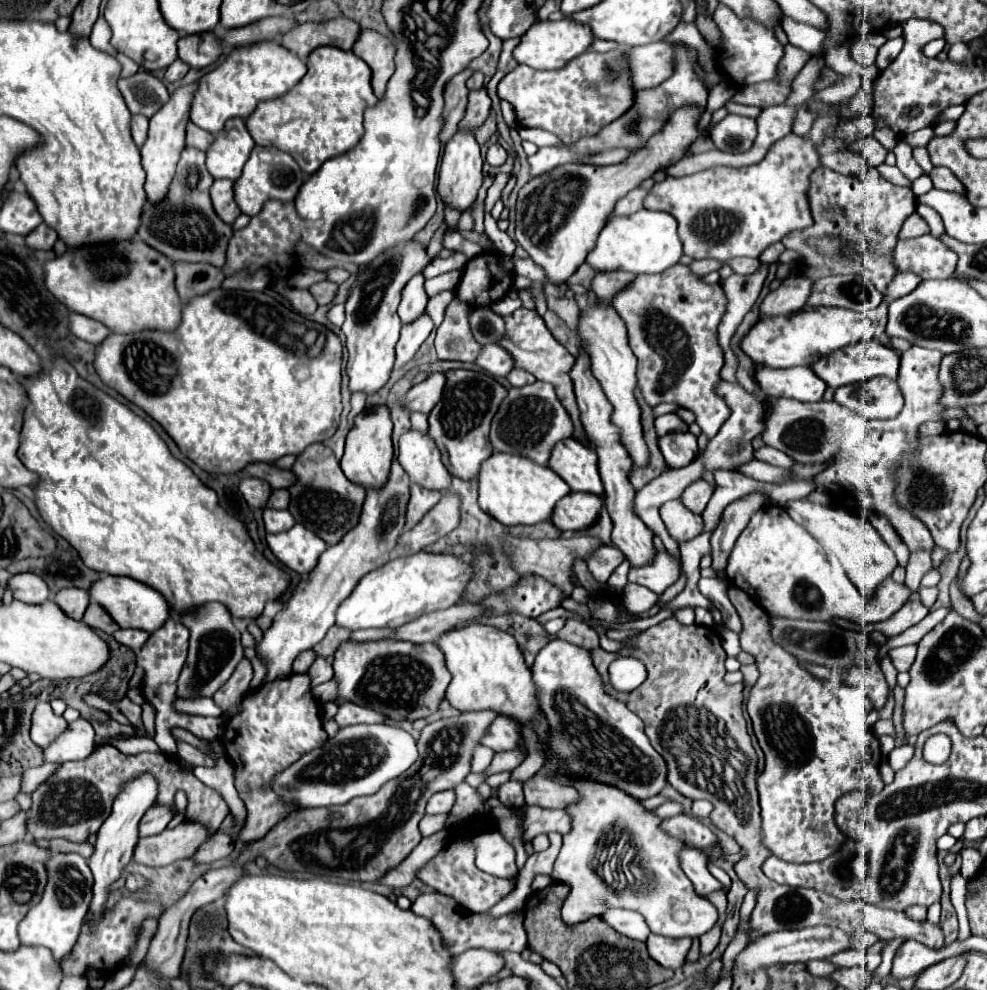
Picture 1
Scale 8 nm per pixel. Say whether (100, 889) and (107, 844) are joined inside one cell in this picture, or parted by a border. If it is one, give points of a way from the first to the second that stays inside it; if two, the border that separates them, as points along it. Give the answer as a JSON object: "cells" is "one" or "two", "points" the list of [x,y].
{"cells":"one","points":[[98,869],[101,853]]}

